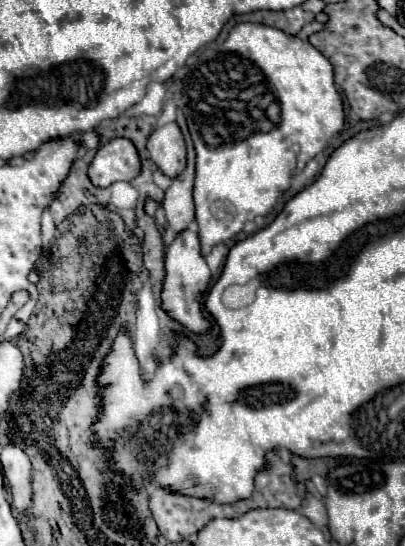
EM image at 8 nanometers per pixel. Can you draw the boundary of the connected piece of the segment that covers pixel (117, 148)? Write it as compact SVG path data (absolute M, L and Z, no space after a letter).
M114 138L100 146L88 176L94 186L110 186L118 180L130 182L140 174L140 158L134 144L126 138Z

